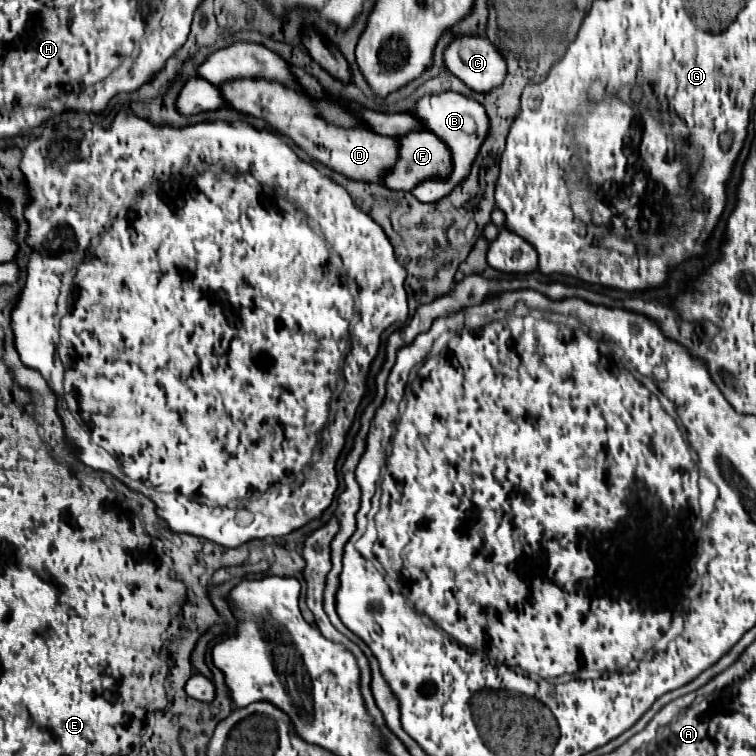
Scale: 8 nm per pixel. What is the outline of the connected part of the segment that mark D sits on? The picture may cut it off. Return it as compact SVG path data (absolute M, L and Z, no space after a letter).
M243 78L237 82L225 82L219 86L219 90L229 108L269 122L273 130L289 136L313 160L329 166L331 170L347 178L363 182L381 182L383 174L397 160L397 138L379 136L365 128L343 128L337 124L329 124L325 118L321 118L321 112L317 112L317 108L303 94L281 86L281 82Z

